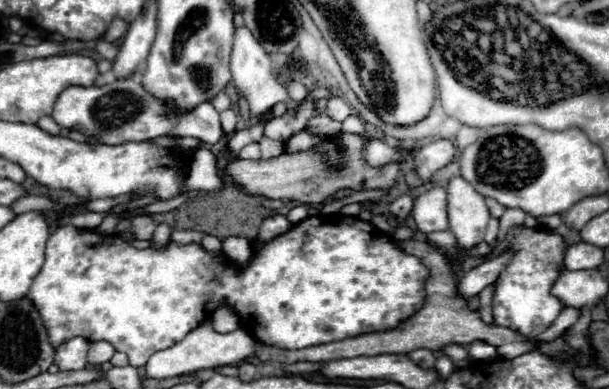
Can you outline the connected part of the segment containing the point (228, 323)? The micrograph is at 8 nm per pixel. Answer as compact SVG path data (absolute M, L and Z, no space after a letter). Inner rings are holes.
M222 303L218 307L218 311L220 311L220 317L214 315L214 319L212 319L214 321L214 329L218 333L230 333L230 331L234 331L234 329L240 327L240 319L238 319L236 311L232 311L226 303Z

